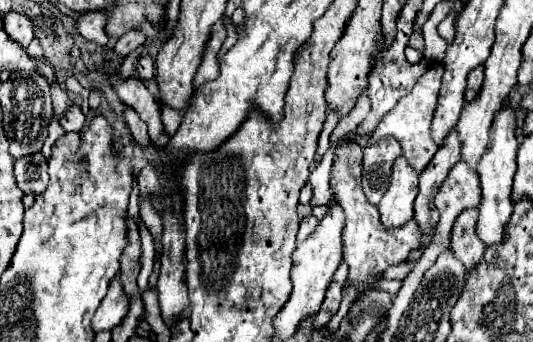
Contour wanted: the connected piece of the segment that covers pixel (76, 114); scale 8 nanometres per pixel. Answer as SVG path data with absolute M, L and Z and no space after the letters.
M72 106L72 108L66 112L66 116L60 120L60 124L64 126L66 132L80 132L80 130L84 128L84 124L86 124L86 118L84 118L84 114L80 112L80 106Z

